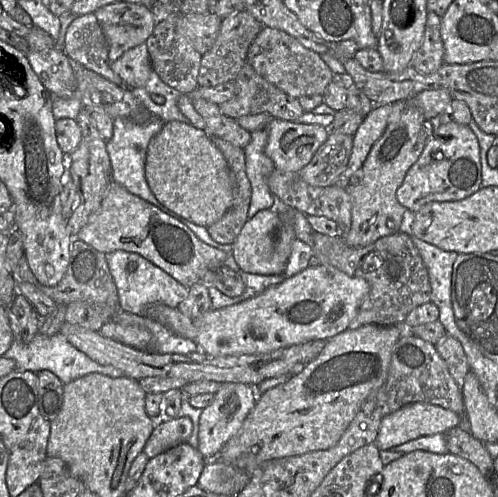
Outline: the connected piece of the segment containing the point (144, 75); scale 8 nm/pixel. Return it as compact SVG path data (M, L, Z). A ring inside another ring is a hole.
M143 43L125 51L110 63L110 67L119 76L123 86L127 88L144 86L152 71L146 44Z

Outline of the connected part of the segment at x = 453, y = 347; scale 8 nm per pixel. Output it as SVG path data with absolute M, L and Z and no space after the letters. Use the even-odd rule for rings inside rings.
M446 334L435 346L449 373L462 390L465 376L470 371L462 344L453 336Z

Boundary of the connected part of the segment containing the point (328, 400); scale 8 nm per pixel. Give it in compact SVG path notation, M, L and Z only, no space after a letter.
M368 324L358 329L348 328L328 339L321 353L307 363L300 372L291 375L285 383L262 393L259 399L257 397L257 402L241 429L222 447L213 460L230 463L242 452L252 452L251 447L255 446L258 447L259 463L334 447L365 400L386 381L392 351L399 338L400 332L396 325Z

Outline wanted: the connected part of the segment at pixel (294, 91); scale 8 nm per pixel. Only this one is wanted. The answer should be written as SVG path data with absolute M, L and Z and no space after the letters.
M263 26L250 44L246 62L264 79L292 97L323 95L333 72L321 56L284 31Z

